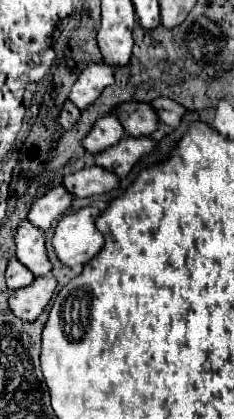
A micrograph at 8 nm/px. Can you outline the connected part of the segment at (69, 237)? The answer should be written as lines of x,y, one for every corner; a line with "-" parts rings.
83,207
63,215
53,233
53,249
67,267
85,265
103,247
103,235
95,229
99,209

